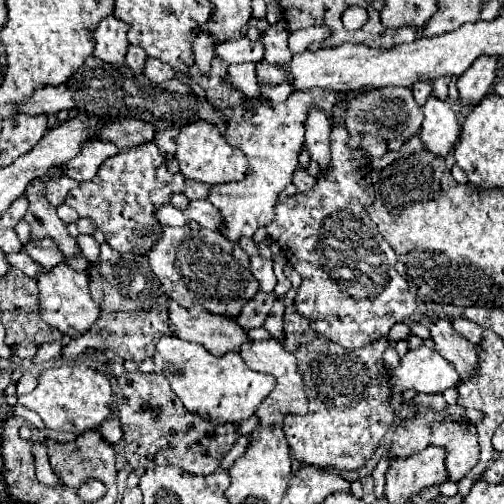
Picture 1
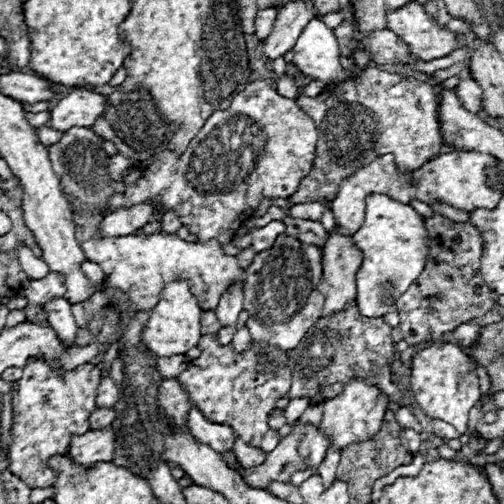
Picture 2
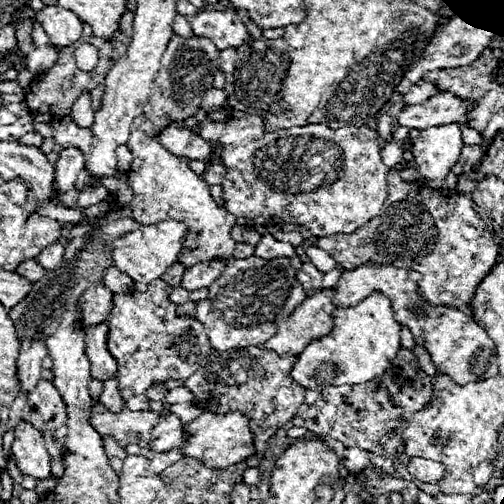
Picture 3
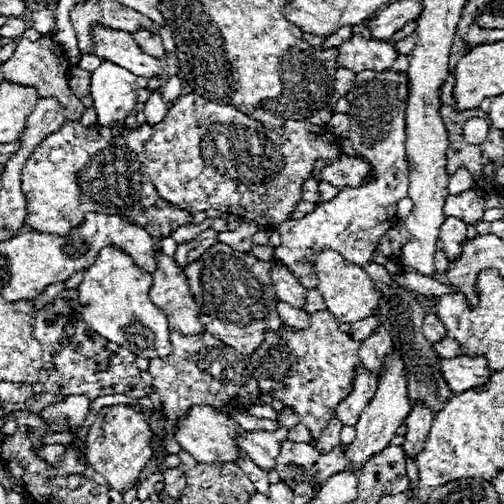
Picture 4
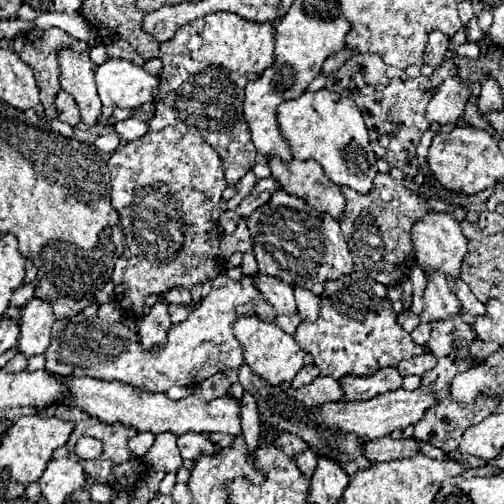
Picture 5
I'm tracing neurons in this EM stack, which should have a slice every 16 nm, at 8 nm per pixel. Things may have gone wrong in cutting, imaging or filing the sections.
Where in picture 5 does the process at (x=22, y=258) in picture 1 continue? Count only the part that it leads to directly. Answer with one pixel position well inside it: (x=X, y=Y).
(x=467, y=302)

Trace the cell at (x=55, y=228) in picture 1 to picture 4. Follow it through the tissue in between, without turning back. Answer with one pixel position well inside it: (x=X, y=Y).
(x=298, y=463)

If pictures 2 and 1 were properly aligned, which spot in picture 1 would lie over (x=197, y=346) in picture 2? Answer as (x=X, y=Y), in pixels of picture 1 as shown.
(x=178, y=172)

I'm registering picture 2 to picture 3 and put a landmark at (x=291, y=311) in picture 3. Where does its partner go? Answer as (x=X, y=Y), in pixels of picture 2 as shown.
(x=321, y=269)

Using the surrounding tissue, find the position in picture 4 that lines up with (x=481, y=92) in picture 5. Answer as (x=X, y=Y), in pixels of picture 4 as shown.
(x=49, y=444)

